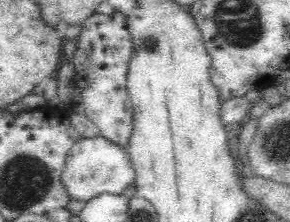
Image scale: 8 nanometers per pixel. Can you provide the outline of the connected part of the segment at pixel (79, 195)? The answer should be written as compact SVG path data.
M101 134L80 138L68 151L61 172L69 200L85 202L102 193L120 195L135 182L135 168L124 148L106 140Z

